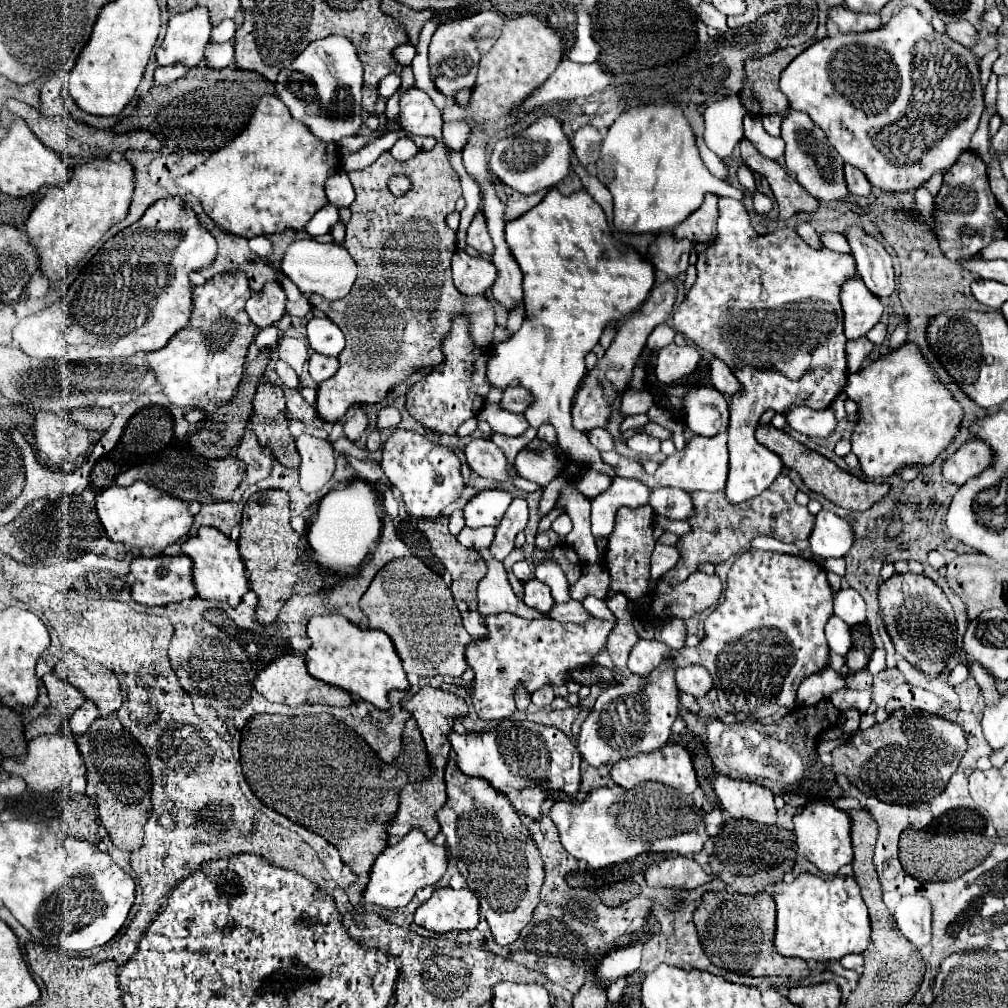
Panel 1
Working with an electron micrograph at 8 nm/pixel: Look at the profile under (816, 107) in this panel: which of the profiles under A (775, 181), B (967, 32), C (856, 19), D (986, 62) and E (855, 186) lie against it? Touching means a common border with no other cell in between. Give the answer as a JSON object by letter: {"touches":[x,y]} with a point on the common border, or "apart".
{"A":"apart","B":{"touches":[957,41]},"C":{"touches":[861,31]},"D":{"touches":[980,74]},"E":{"touches":[861,172]}}

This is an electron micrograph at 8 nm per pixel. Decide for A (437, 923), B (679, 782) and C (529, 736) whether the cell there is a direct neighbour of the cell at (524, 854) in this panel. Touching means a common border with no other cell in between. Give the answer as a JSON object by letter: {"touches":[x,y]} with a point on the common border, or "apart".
{"A":{"touches":[477,899]},"B":"apart","C":{"touches":[489,784]}}

